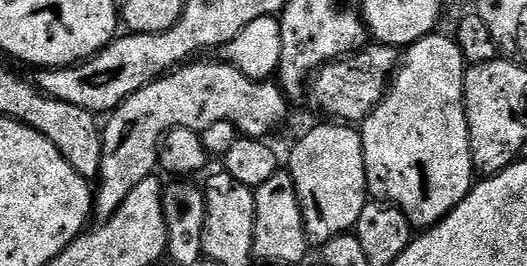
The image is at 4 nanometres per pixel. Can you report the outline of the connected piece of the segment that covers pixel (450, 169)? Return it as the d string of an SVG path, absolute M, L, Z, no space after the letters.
M433 33L407 48L398 67L383 99L363 119L359 128L366 161L366 181L369 192L377 200L394 204L412 223L413 228L427 229L445 219L474 186L472 150L464 112L466 64L462 49L458 49L455 39Z

